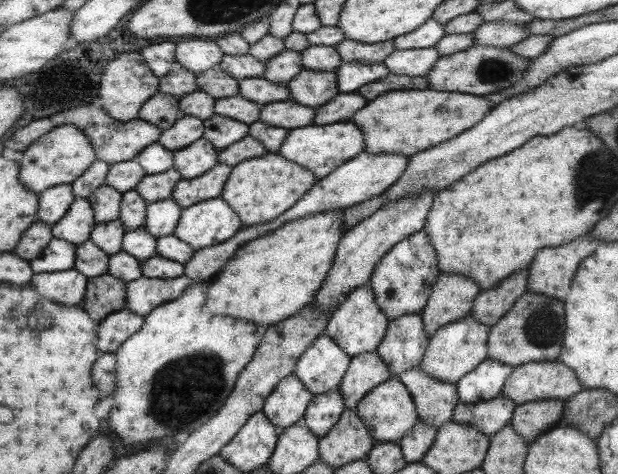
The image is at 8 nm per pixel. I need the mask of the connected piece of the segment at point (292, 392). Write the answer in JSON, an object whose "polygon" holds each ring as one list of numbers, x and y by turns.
{"polygon":[[290,374,266,397,261,412,280,431,302,420,312,397,302,382]]}

